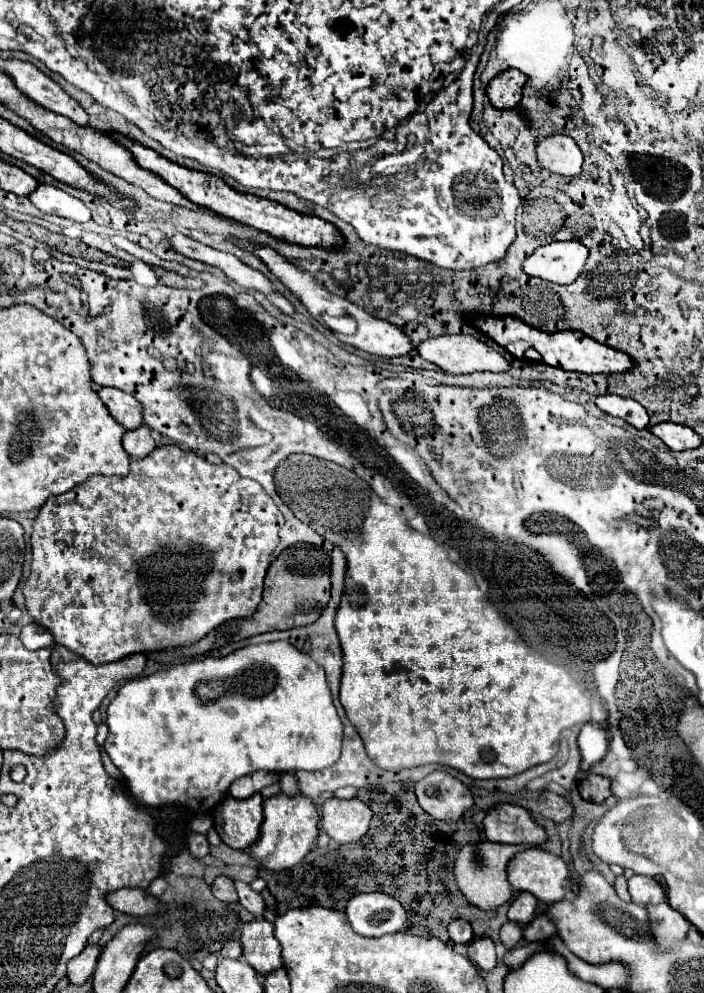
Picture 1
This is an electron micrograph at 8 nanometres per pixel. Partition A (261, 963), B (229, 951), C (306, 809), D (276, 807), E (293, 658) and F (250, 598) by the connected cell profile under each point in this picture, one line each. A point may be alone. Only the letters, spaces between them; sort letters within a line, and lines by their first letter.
A
B
C D
E
F

